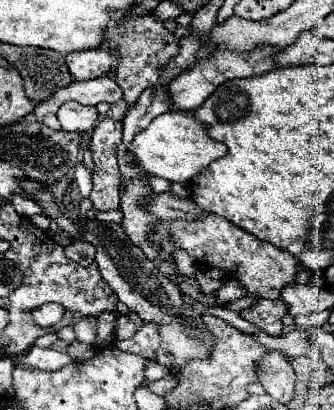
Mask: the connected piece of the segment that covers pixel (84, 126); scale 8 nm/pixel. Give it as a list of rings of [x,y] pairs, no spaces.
[[[71,100],[59,108],[57,118],[59,118],[63,130],[87,132],[97,122],[97,110],[95,110],[95,106],[81,106],[81,104]]]

